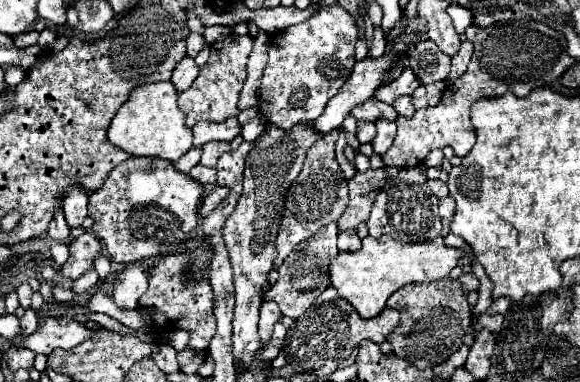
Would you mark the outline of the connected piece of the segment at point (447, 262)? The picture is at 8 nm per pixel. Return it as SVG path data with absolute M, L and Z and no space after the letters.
M367 235L359 251L341 251L337 257L331 259L329 285L337 289L337 295L349 301L363 319L369 319L385 309L389 295L395 293L399 287L415 281L427 283L433 279L449 277L449 271L459 263L463 255L463 251L447 247L441 235L429 243L397 243L389 239L389 235L377 239Z

